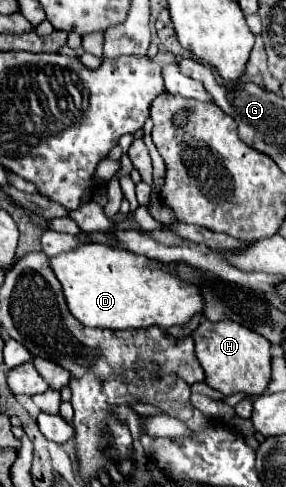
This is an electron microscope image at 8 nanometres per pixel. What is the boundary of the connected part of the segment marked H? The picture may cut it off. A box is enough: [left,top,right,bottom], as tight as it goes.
[192,318,270,396]

